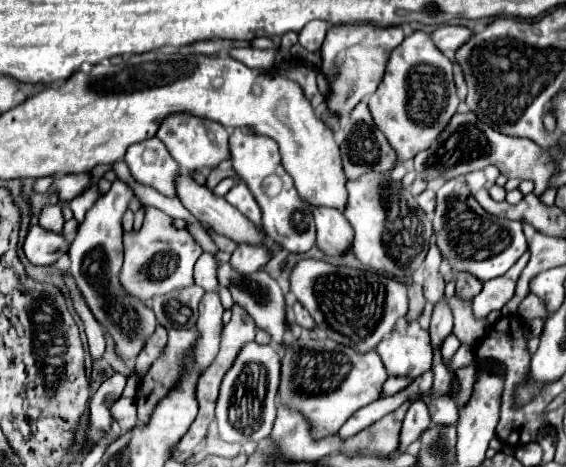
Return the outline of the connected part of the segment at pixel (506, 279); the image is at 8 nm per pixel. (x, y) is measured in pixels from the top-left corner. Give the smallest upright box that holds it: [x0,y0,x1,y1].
[472,252,530,320]

